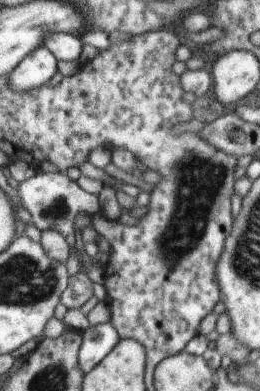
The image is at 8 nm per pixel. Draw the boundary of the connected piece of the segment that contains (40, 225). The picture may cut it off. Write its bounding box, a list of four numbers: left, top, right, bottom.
[16,172,101,241]

